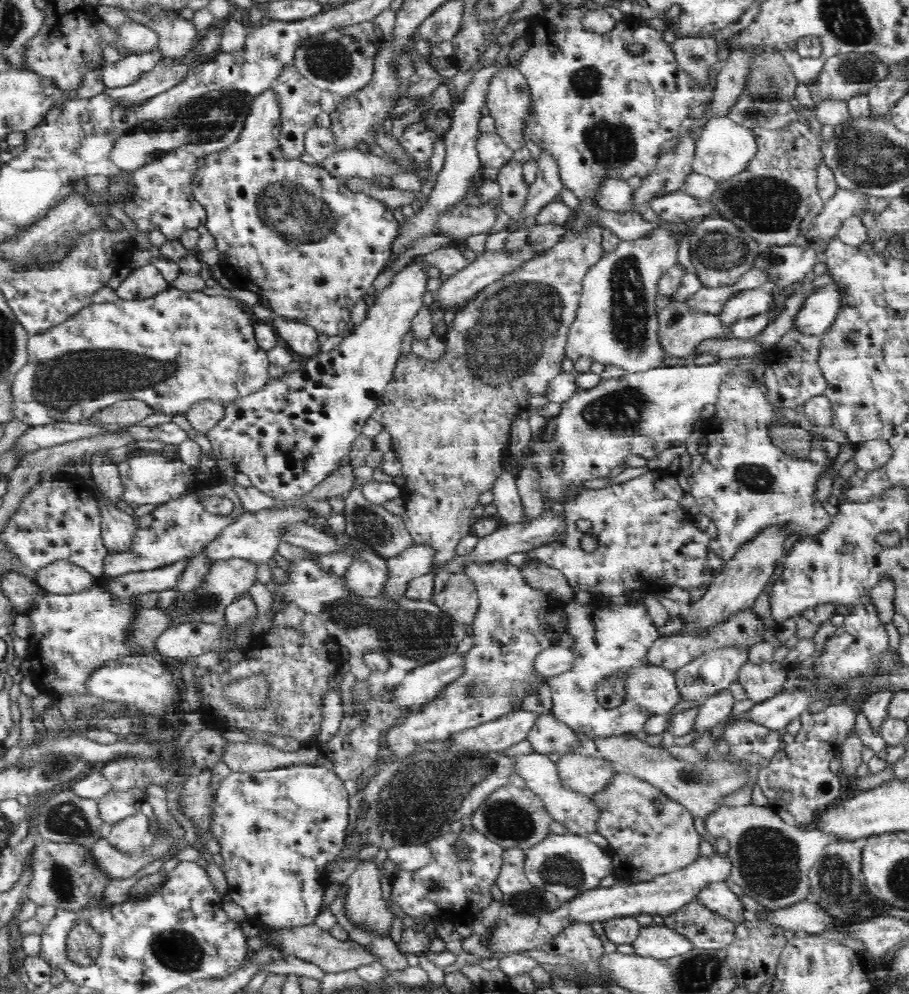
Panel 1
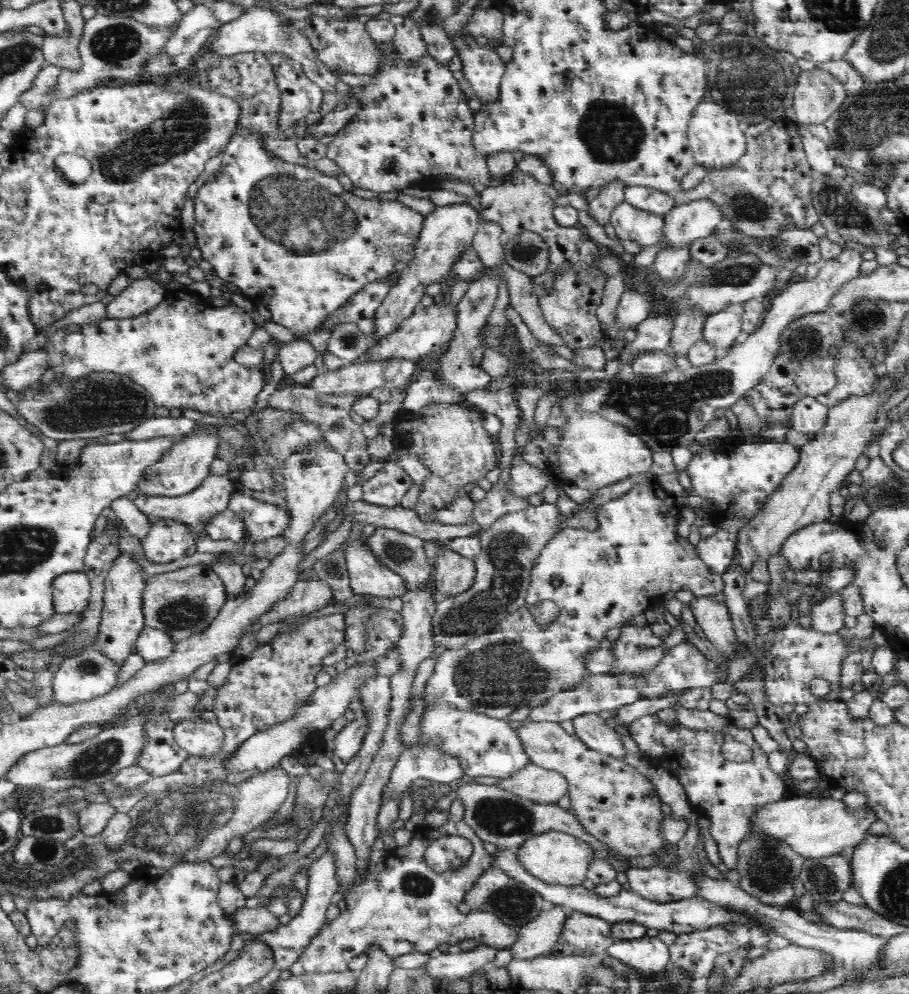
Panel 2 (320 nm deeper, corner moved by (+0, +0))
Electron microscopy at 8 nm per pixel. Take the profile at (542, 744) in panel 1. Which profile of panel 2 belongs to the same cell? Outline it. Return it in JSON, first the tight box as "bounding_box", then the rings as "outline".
{"bounding_box":[517,722,667,860],"outline":[[[528,722],[522,728],[518,728],[517,735],[528,753],[531,764],[555,770],[567,778],[571,808],[588,835],[606,844],[616,855],[626,860],[654,856],[665,849],[667,838],[664,831],[666,817],[662,814],[663,801],[647,776],[620,759],[588,748],[578,736],[567,734],[560,723]]]}

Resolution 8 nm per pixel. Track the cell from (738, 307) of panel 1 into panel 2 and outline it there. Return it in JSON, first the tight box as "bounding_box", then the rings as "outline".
{"bounding_box":[703,304,745,348],"outline":[[[730,304],[720,312],[709,314],[704,324],[703,339],[716,348],[732,348],[740,335],[745,306]]]}

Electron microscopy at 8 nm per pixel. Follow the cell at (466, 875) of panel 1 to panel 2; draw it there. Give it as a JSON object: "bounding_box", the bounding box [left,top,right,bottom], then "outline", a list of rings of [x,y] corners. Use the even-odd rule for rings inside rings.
{"bounding_box":[289,798,517,976],"outline":[[[456,798],[452,804],[451,808],[448,810],[448,813],[450,815],[450,818],[448,819],[448,822],[437,828],[424,830],[424,834],[420,834],[420,836],[416,836],[416,838],[413,838],[412,843],[409,846],[406,847],[397,847],[396,849],[390,851],[387,853],[387,858],[385,860],[385,868],[383,870],[380,870],[380,872],[370,872],[370,876],[364,880],[364,884],[360,884],[360,886],[357,886],[355,884],[352,884],[350,886],[350,892],[346,894],[346,897],[344,897],[344,900],[347,904],[347,909],[340,913],[338,918],[334,920],[334,922],[325,925],[324,928],[312,939],[312,942],[304,949],[304,952],[298,957],[298,960],[289,968],[292,976],[302,976],[302,974],[311,974],[311,973],[321,973],[321,974],[328,974],[328,973],[337,973],[345,971],[348,968],[348,964],[350,960],[353,958],[356,958],[356,956],[360,956],[360,954],[364,953],[365,950],[370,945],[380,945],[380,948],[384,949],[388,955],[390,955],[393,959],[398,958],[398,956],[404,956],[404,954],[414,954],[415,952],[419,952],[422,954],[426,954],[429,952],[432,952],[434,948],[438,948],[440,944],[448,944],[448,945],[454,945],[457,944],[463,940],[466,939],[474,939],[477,944],[488,944],[488,945],[494,945],[494,947],[498,947],[500,950],[509,949],[517,939],[517,929],[514,927],[508,926],[508,924],[505,924],[495,913],[492,912],[486,912],[482,911],[470,911],[468,913],[462,912],[460,910],[460,906],[465,904],[466,896],[470,893],[470,890],[472,890],[472,886],[476,884],[476,880],[480,878],[493,865],[494,857],[493,854],[490,854],[488,850],[486,850],[486,846],[484,846],[484,842],[468,827],[464,821],[462,821],[462,818],[464,816],[465,812],[465,805],[464,802],[460,798]],[[440,836],[462,836],[466,838],[467,840],[470,840],[473,843],[474,846],[474,853],[472,858],[470,858],[470,862],[466,864],[466,866],[460,866],[458,870],[448,870],[448,872],[444,872],[444,874],[439,874],[438,872],[434,872],[425,862],[424,860],[424,852],[427,850],[427,848],[430,846],[430,844],[435,841]]]}

